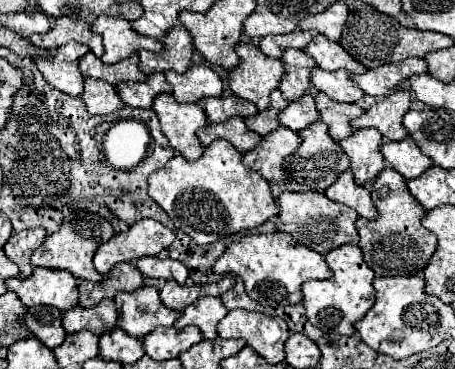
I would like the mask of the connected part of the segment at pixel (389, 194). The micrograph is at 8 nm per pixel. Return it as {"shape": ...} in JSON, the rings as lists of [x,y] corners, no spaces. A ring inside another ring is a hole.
{"shape":[[[382,169],[380,175],[370,183],[370,195],[378,209],[378,219],[358,219],[356,229],[360,235],[358,247],[362,249],[366,265],[376,273],[376,277],[392,275],[422,275],[424,265],[436,251],[436,235],[420,225],[422,215],[426,213],[422,205],[410,195],[406,179],[394,169]]]}

